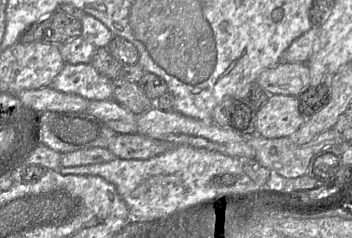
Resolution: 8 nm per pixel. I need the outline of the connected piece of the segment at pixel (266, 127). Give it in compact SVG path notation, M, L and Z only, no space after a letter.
M274 94L256 114L256 133L267 139L289 137L304 123L298 96Z

